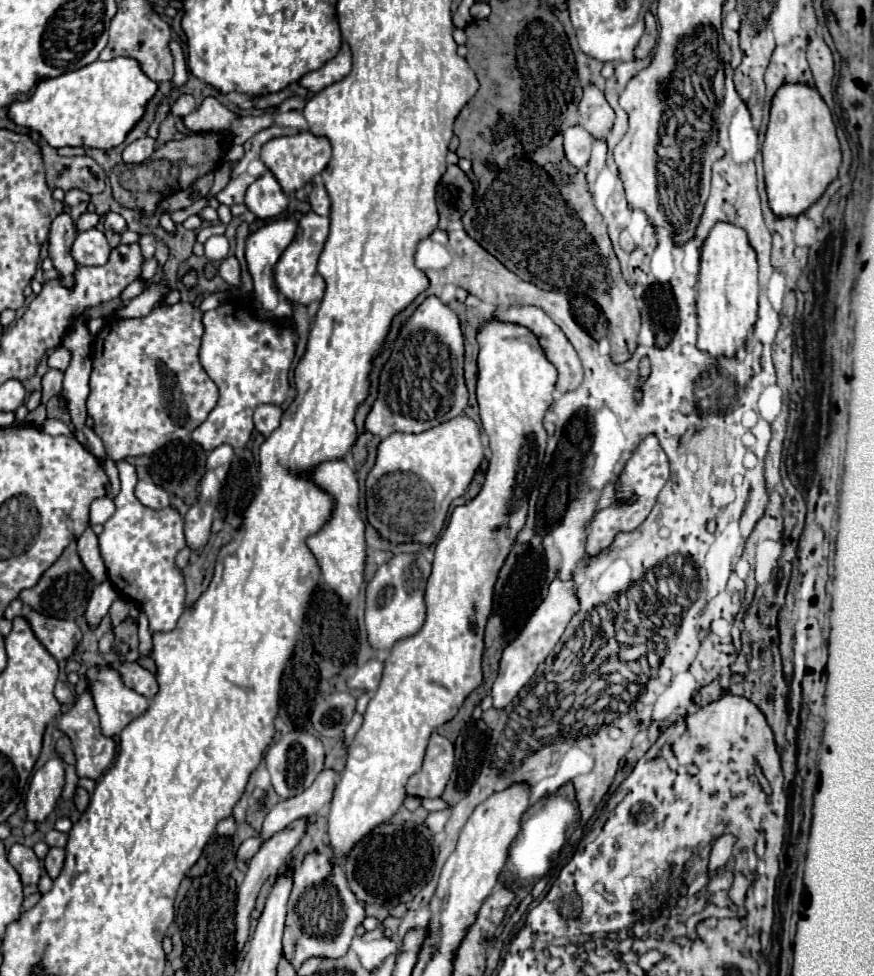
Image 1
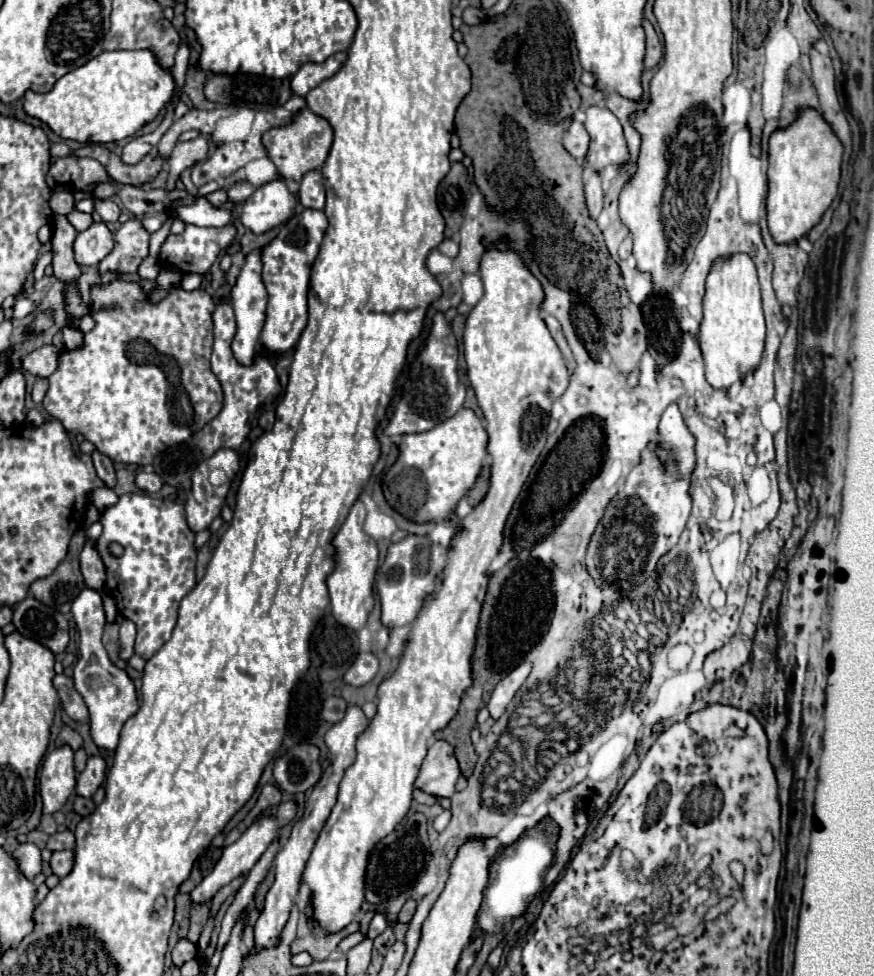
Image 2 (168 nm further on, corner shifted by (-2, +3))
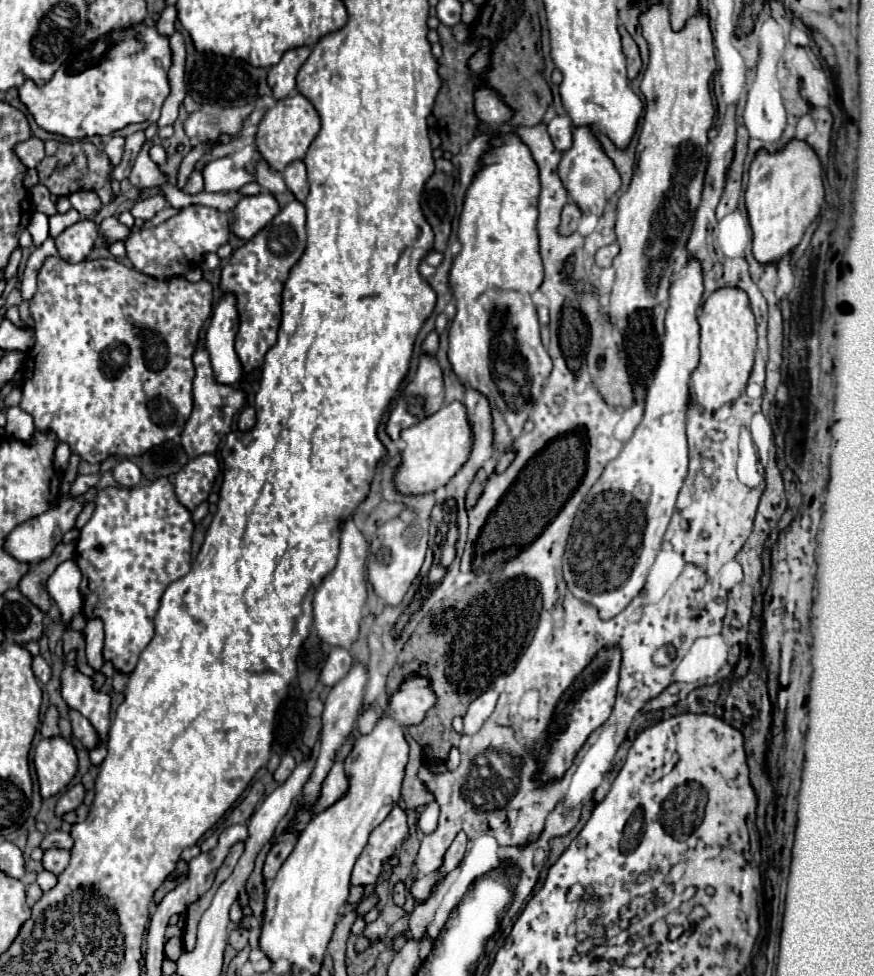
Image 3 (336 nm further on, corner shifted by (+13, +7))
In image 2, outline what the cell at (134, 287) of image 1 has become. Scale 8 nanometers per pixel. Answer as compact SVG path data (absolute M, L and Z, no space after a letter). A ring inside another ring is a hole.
M146 257L142 261L142 265L138 267L138 277L146 279L146 281L152 281L152 279L156 279L158 271L160 271L160 261L156 257Z

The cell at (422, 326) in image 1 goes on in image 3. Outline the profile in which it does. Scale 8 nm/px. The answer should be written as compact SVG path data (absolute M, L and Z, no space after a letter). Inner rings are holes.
M423 355L413 381L405 385L387 421L387 433L391 439L399 439L399 433L417 425L425 417L443 407L443 373L435 357Z

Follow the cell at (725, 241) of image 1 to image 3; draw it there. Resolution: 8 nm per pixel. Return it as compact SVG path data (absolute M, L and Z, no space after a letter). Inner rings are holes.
M719 289L703 305L701 325L701 361L691 375L691 389L695 401L705 411L719 411L723 405L739 399L757 351L755 317L749 307L749 299L741 289Z

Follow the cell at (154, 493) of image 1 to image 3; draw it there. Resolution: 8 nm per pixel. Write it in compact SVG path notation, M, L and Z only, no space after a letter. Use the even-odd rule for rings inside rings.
M121 459L115 467L113 467L113 477L119 485L123 487L135 487L141 479L141 469L137 467L137 463L133 463L131 459Z

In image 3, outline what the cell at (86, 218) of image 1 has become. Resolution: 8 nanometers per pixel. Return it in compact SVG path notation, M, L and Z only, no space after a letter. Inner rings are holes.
M35 185L31 189L31 201L37 211L43 211L45 215L55 215L55 203L51 201L51 193L45 185Z

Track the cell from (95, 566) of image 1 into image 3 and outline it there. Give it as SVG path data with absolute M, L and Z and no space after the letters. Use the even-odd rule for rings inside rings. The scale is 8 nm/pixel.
M91 619L85 625L85 643L87 643L87 661L91 665L93 671L101 671L103 667L103 659L101 659L101 651L103 651L103 625L99 619Z

